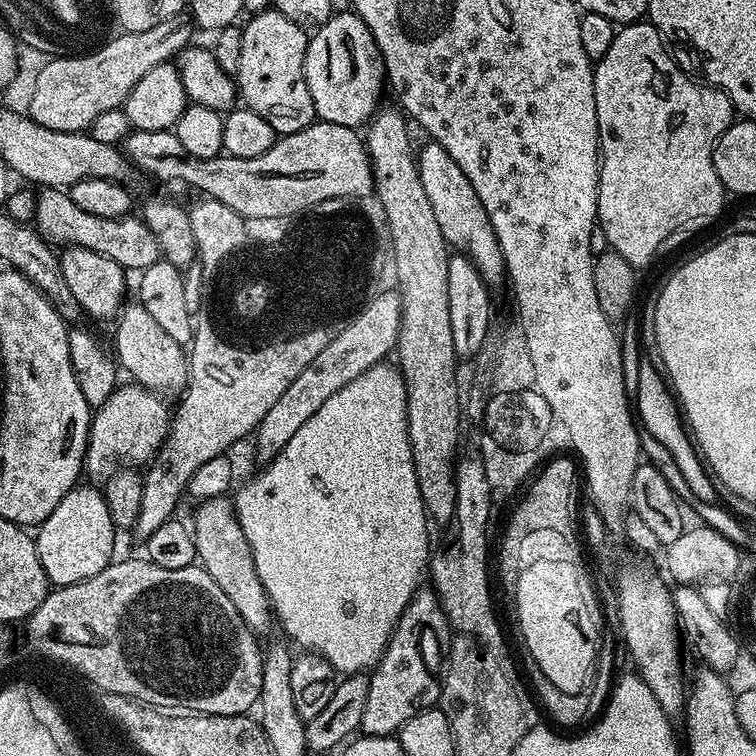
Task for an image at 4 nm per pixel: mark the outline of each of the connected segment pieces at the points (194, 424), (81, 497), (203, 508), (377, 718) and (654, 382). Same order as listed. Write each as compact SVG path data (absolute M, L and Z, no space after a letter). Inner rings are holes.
M195 317L188 356L188 383L179 397L180 405L174 408L168 436L143 473L142 504L134 525L134 532L140 535L141 541L148 540L162 522L177 515L176 507L180 499L185 499L188 483L198 466L210 462L210 458L225 455L227 448L243 436L251 437L262 418L266 418L270 406L274 406L290 382L326 350L328 341L326 335L315 332L278 348L245 354L219 345L206 321Z
M77 486L68 491L66 498L54 506L54 514L38 525L34 532L38 558L42 562L42 570L46 570L49 585L65 588L74 582L82 582L86 578L94 578L94 574L102 574L108 564L113 563L112 551L116 548L118 530L112 525L110 510L104 501L104 493L99 487L83 488Z
M227 495L211 496L209 500L199 501L195 507L196 517L190 520L190 527L199 567L204 568L206 574L218 582L218 586L226 593L226 598L234 602L234 610L242 614L242 622L246 622L250 631L257 634L270 631L272 624L274 628L272 604L258 578L252 551L236 517L233 501Z
M421 587L412 595L394 634L375 668L368 676L366 711L362 714L359 731L365 736L390 736L399 733L401 726L410 722L414 714L431 708L439 701L441 681L432 677L424 652L420 649L420 631L429 628L432 632L449 631L448 620L440 609L440 599L431 587Z
M641 359L638 372L638 386L634 393L634 410L643 428L652 437L662 442L678 464L686 484L690 487L690 496L699 503L713 503L716 497L715 483L709 476L685 425L680 417L677 401L670 391L665 377L656 370L648 360Z

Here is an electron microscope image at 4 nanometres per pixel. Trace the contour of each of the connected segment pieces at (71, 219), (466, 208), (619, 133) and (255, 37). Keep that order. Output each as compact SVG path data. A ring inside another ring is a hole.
M40 188L36 192L34 227L45 240L53 245L94 250L94 254L111 258L113 262L118 262L118 266L126 270L149 268L154 266L154 262L162 256L158 239L142 219L132 214L118 218L97 218L95 214L86 214L86 210L74 206L71 195L67 191L58 188Z
M431 142L425 145L421 152L419 149L416 165L422 178L422 186L426 190L426 198L430 198L430 207L434 210L434 219L438 221L438 230L442 230L444 243L457 253L467 256L485 284L503 285L506 273L502 250L498 246L494 226L490 226L490 217L486 214L482 201L478 199L478 193L474 190L474 186L470 186L470 178L462 174L458 162L454 162L454 158L450 158L450 154L442 150L442 146Z
M637 22L625 24L615 33L610 48L606 54L595 61L594 64L594 106L596 107L596 117L598 118L598 134L600 135L600 181L598 182L598 202L596 203L596 219L598 224L606 232L606 242L611 251L622 254L626 262L637 270L643 270L648 263L656 256L656 251L679 233L682 225L691 221L695 217L705 217L711 222L717 219L720 211L724 208L726 193L718 174L714 170L714 150L718 138L734 122L734 109L732 99L726 92L721 92L719 87L711 86L707 88L704 84L699 84L696 80L691 80L682 69L676 65L676 60L664 49L665 41L660 32L651 22Z
M275 10L257 12L247 19L240 28L242 58L234 73L243 107L254 110L254 114L262 114L262 118L266 118L266 122L270 122L270 126L280 136L306 130L306 126L316 120L314 98L310 98L304 73L304 51L308 45L309 33L290 22L286 14Z

